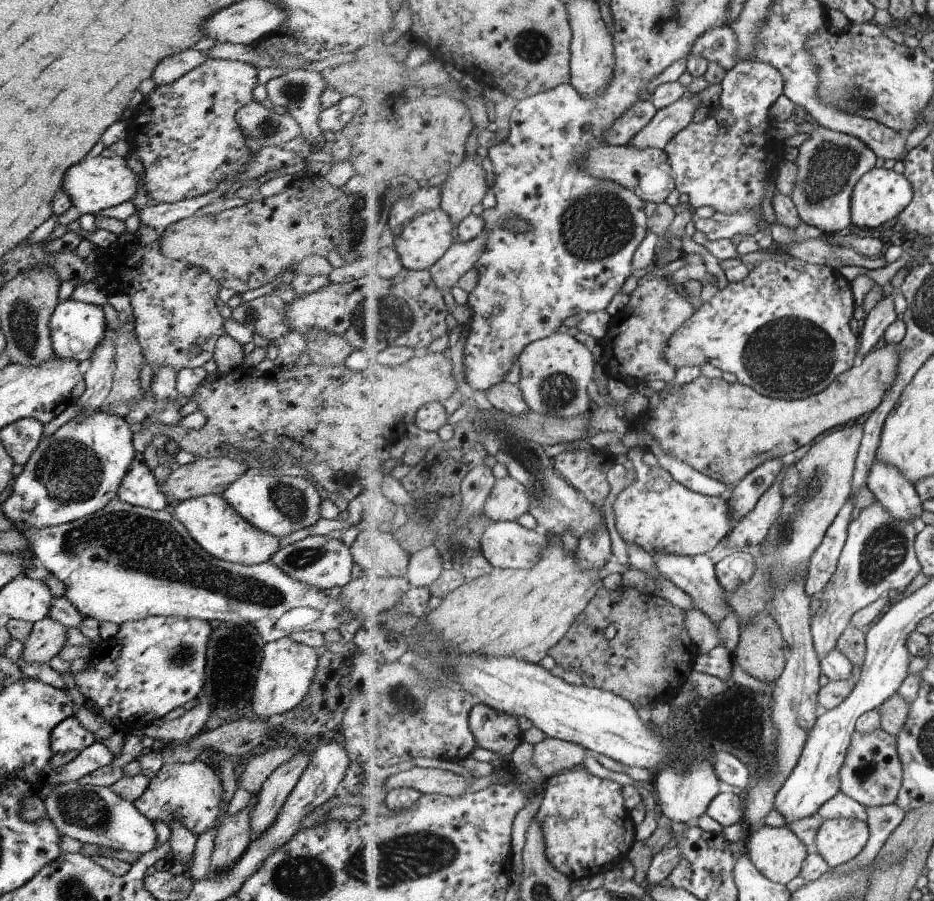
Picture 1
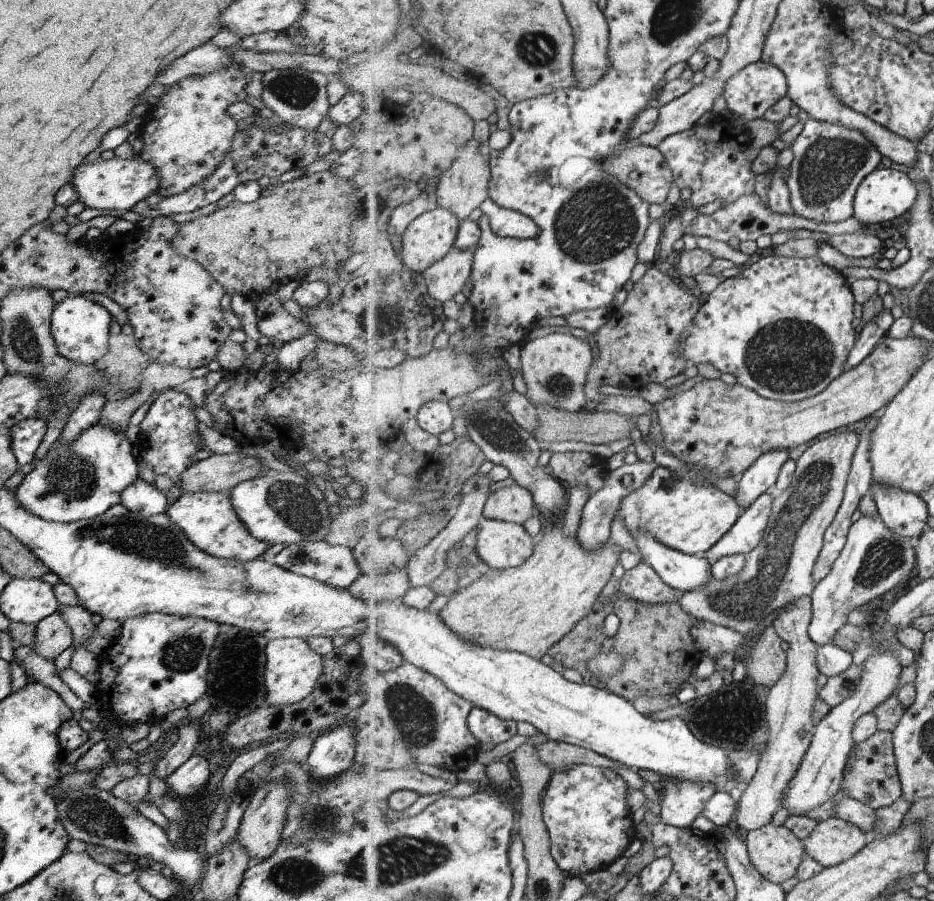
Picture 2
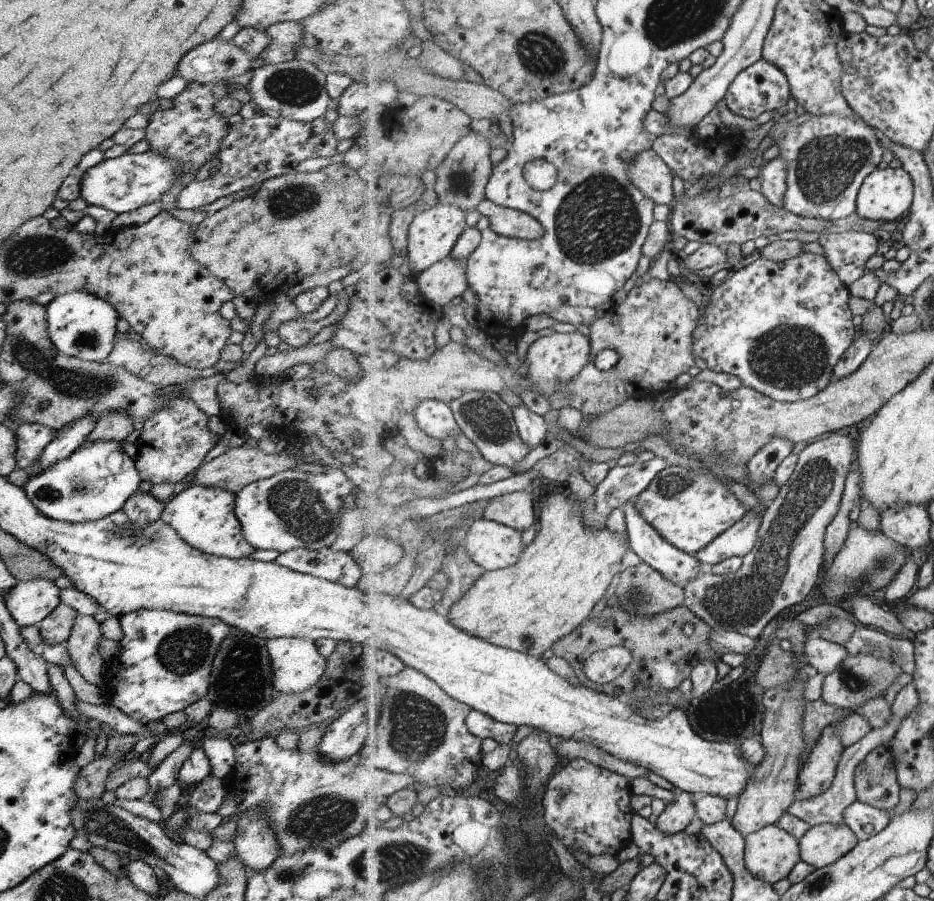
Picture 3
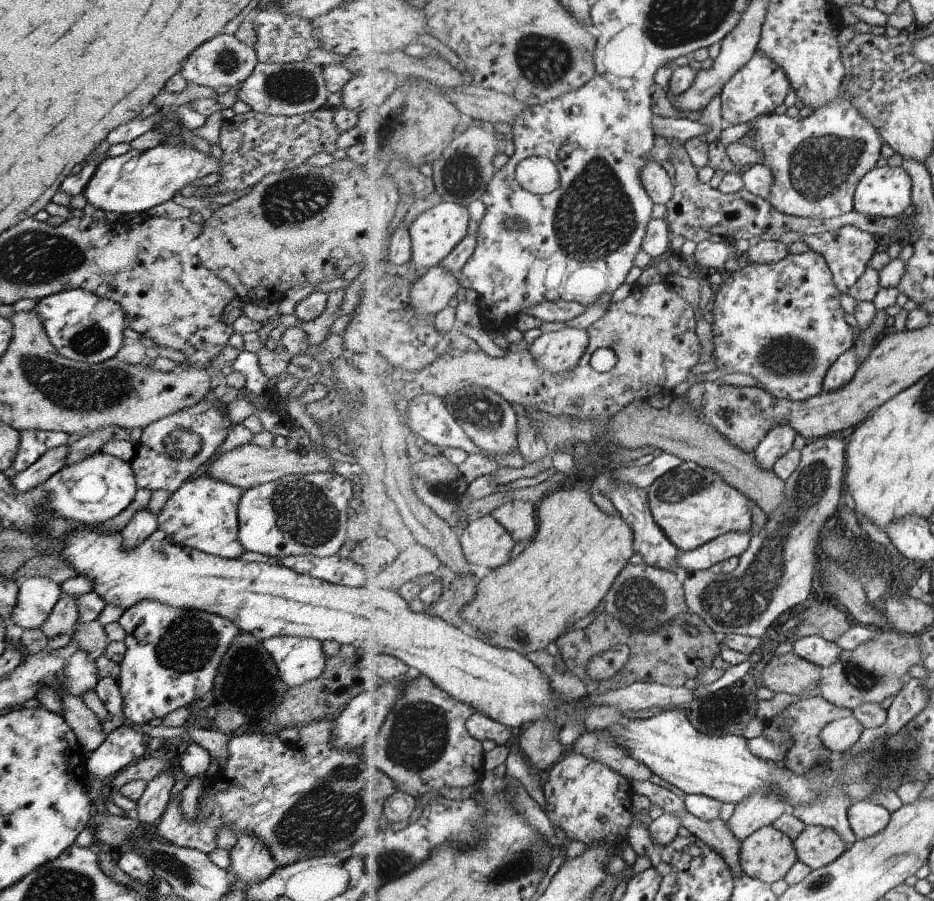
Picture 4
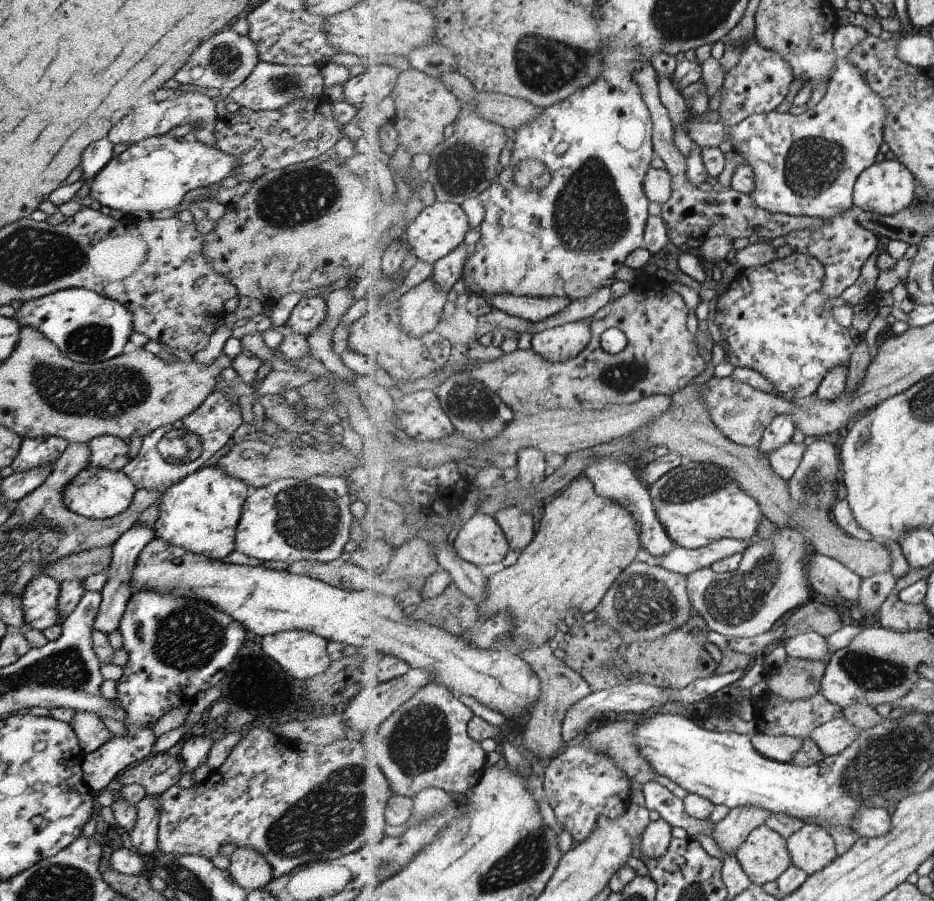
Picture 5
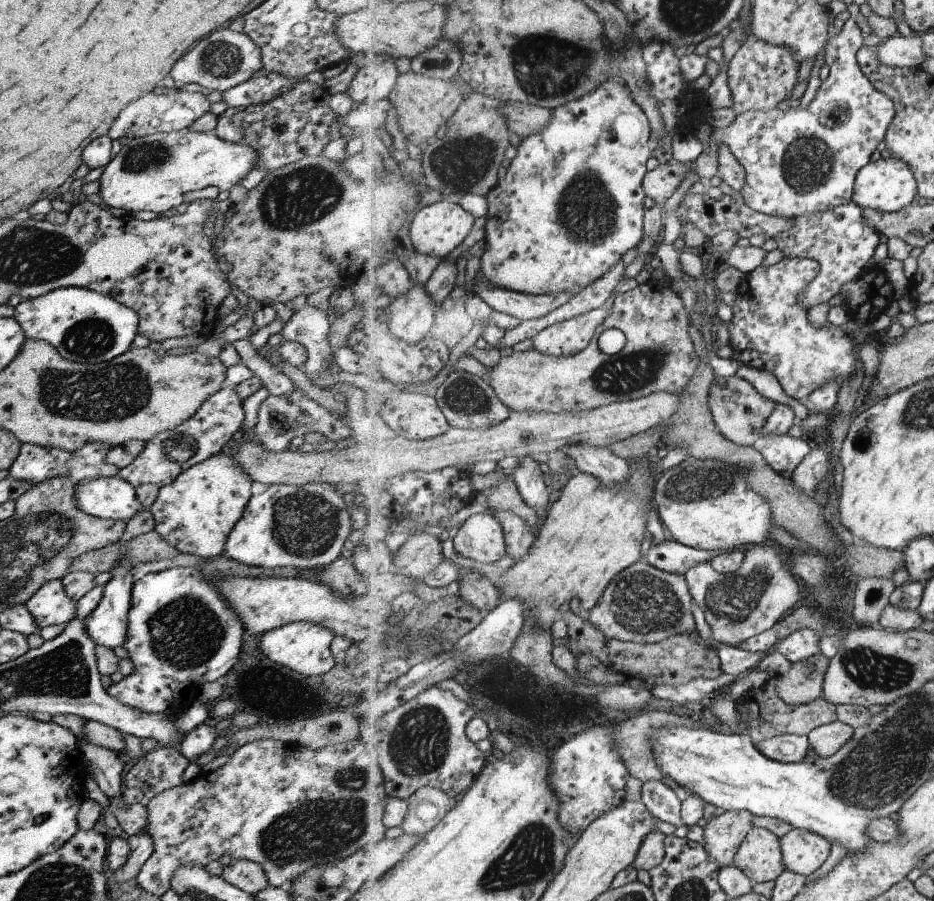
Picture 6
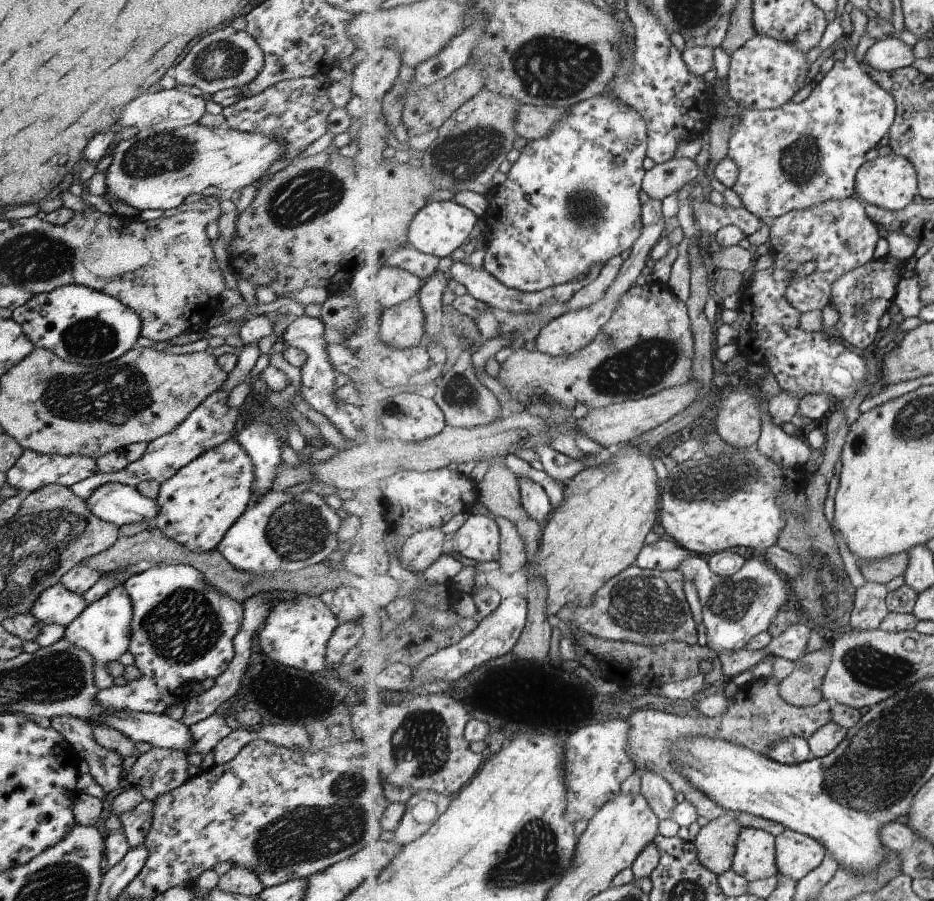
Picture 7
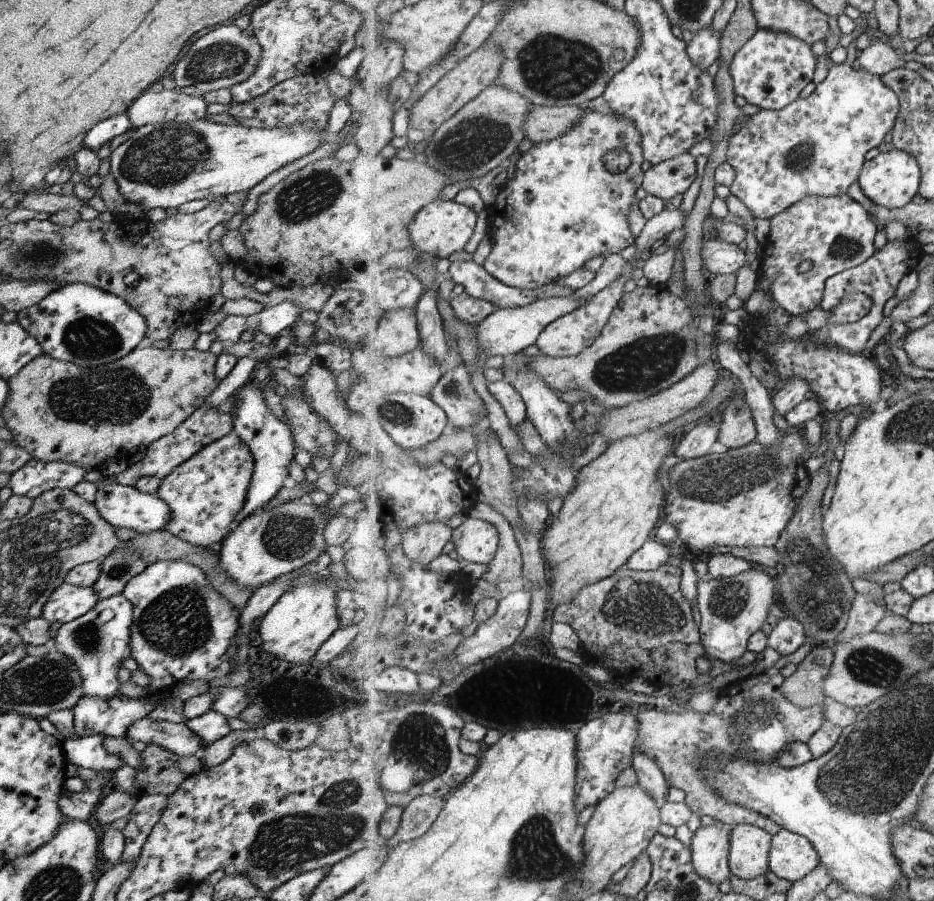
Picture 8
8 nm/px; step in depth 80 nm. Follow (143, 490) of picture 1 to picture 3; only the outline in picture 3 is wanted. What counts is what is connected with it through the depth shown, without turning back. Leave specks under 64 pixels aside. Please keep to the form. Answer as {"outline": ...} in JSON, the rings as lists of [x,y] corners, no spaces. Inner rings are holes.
{"outline":[[[135,490],[127,497],[121,509],[139,530],[146,524],[159,519],[163,507],[163,501],[156,500],[149,491]]]}

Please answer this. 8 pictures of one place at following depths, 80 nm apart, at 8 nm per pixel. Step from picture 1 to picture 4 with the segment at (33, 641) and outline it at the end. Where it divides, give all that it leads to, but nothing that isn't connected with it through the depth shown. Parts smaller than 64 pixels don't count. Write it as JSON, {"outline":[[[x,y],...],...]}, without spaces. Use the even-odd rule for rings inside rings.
{"outline":[[[62,593],[55,606],[51,608],[47,620],[41,624],[41,632],[46,638],[59,636],[59,634],[71,635],[75,620],[77,620],[77,604],[75,604],[75,595]]]}

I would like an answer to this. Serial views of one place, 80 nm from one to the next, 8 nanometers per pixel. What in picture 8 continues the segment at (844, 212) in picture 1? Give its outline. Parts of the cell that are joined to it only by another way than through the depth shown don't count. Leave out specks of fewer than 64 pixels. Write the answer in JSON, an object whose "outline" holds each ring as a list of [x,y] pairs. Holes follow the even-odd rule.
{"outline":[[[849,62],[833,65],[826,79],[816,86],[814,93],[808,98],[799,98],[793,104],[783,108],[782,111],[761,109],[752,117],[739,123],[739,131],[732,136],[729,148],[727,148],[727,162],[733,166],[736,174],[735,182],[730,187],[730,193],[738,197],[748,207],[753,218],[765,218],[765,220],[773,219],[781,212],[787,211],[787,208],[791,208],[793,204],[807,198],[807,196],[843,196],[843,194],[849,192],[851,186],[854,186],[862,175],[863,166],[867,162],[867,158],[865,158],[867,152],[882,144],[885,136],[893,131],[900,116],[900,110],[901,100],[898,93],[890,85],[887,85],[881,76],[872,74],[863,68],[855,70],[855,66],[849,64]]]}

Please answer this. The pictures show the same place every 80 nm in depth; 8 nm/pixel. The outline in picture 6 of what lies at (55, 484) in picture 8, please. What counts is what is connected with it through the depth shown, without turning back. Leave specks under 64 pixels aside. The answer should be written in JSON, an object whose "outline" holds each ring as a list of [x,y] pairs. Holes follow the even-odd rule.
{"outline":[[[20,444],[18,456],[8,469],[9,478],[15,480],[23,480],[32,485],[39,484],[45,480],[51,480],[55,476],[61,478],[69,478],[71,482],[83,482],[91,478],[113,477],[117,475],[119,469],[113,464],[105,462],[105,454],[111,450],[109,444],[85,444],[83,448],[74,452],[65,452],[57,450],[57,448],[41,448],[41,446],[33,446],[31,444]]]}

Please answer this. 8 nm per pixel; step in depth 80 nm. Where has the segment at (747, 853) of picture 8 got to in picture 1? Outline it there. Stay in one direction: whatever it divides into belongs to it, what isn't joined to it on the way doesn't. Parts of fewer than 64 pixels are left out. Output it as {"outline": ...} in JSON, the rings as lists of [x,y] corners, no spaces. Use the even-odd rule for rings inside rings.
{"outline":[[[763,825],[750,831],[746,837],[745,848],[750,855],[750,860],[765,877],[782,884],[790,884],[801,875],[803,864],[811,853],[799,836],[788,826],[771,828]]]}

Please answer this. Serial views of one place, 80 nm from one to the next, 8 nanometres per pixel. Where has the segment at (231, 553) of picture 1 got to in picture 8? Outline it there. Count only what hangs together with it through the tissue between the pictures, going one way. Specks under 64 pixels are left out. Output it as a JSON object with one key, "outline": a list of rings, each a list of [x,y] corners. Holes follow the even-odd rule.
{"outline":[[[229,432],[222,438],[215,440],[215,442],[211,442],[208,446],[201,448],[189,460],[185,460],[179,466],[175,466],[160,481],[157,488],[156,496],[163,500],[167,504],[167,508],[171,510],[171,522],[169,522],[166,530],[171,535],[177,536],[182,542],[187,542],[192,546],[202,548],[209,546],[209,544],[215,546],[219,540],[222,540],[230,532],[235,514],[243,506],[251,474],[251,454],[247,446],[233,432]]]}

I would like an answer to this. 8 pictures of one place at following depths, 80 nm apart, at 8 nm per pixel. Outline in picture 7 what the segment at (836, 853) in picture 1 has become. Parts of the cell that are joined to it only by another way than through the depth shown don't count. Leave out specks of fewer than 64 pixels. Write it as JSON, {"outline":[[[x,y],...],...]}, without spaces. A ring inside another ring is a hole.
{"outline":[[[786,829],[776,837],[779,876],[801,881],[814,872],[826,859],[823,844],[805,834]]]}

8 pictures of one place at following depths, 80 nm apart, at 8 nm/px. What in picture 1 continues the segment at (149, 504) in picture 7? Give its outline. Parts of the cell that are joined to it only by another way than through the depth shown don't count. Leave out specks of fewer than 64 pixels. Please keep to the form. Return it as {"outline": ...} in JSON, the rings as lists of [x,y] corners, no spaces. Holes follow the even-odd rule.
{"outline":[[[101,411],[65,422],[51,436],[43,436],[37,448],[31,452],[23,470],[13,480],[9,496],[1,504],[3,516],[21,531],[27,526],[46,528],[71,523],[101,510],[103,506],[107,506],[109,500],[116,498],[119,482],[127,474],[127,468],[135,456],[131,435],[129,424],[124,418]]]}

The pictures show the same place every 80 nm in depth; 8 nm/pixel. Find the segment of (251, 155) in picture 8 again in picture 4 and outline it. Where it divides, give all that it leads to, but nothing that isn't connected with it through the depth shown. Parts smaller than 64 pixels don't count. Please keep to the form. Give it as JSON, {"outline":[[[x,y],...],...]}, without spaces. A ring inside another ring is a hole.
{"outline":[[[183,143],[175,146],[159,144],[143,152],[130,150],[114,158],[105,157],[97,164],[82,194],[91,207],[111,217],[119,217],[131,212],[141,214],[173,198],[177,192],[191,185],[194,180],[220,172],[221,160],[215,160],[209,154],[189,148]]]}

